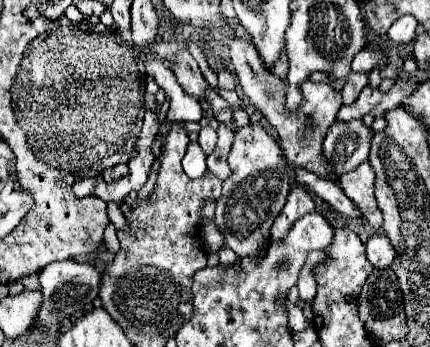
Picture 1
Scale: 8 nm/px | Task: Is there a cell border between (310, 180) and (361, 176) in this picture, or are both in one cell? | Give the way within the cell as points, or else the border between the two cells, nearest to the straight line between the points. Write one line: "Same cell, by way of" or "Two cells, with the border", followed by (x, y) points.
Two cells, with the border (337, 180), (345, 196), (352, 200), (353, 204), (361, 211), (362, 217)

